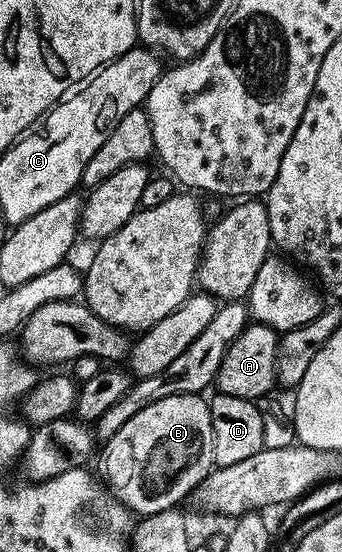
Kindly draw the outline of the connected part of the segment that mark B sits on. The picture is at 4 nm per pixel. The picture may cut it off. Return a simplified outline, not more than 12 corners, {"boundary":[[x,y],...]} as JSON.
{"boundary":[[208,399],[143,406],[104,441],[112,499],[142,517],[209,477]]}

